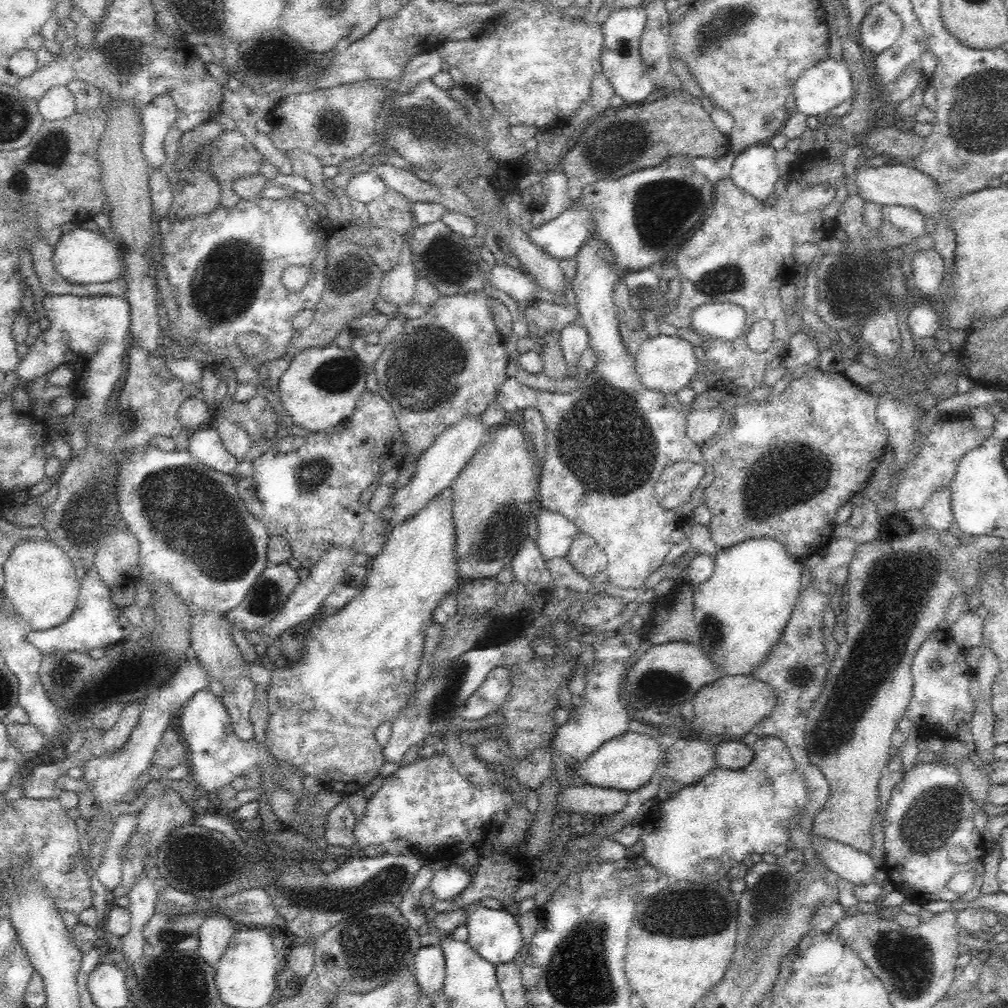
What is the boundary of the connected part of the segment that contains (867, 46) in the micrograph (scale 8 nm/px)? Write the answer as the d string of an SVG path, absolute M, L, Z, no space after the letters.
M888 4L871 6L859 26L860 44L864 50L880 54L896 42L902 27L900 17Z

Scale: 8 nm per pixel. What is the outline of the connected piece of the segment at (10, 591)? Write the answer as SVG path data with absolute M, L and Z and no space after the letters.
M25 537L8 557L3 565L3 595L12 612L29 625L29 630L43 631L64 624L76 608L80 588L69 556L47 538Z

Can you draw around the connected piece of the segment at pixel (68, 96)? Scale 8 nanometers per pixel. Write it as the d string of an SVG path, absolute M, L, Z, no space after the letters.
M66 85L50 88L40 100L37 107L44 120L64 120L76 112L75 98Z

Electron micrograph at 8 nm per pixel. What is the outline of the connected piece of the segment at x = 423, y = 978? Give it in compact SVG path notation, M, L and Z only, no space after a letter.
M440 945L420 947L413 965L421 992L425 992L427 996L438 996L443 992L446 971L444 953Z

